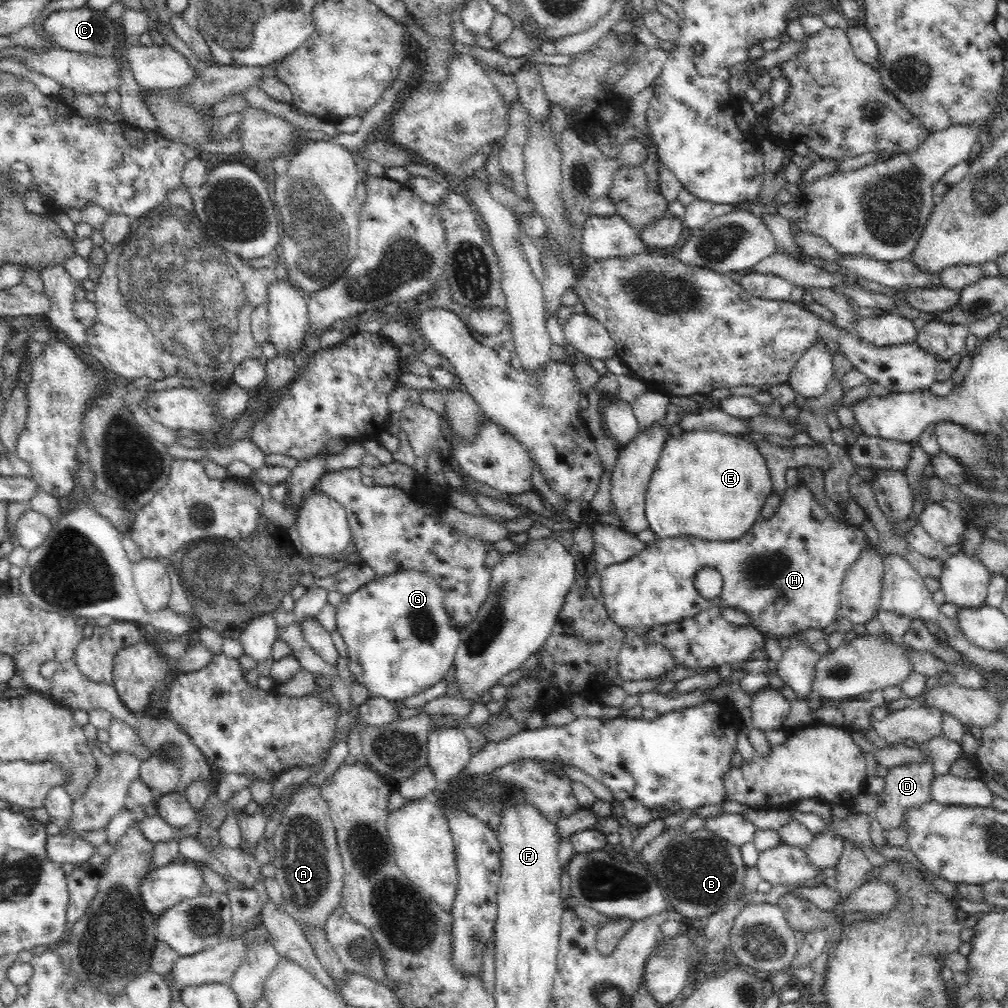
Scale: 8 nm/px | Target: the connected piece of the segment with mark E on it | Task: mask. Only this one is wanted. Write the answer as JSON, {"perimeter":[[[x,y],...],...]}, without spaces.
{"perimeter":[[[686,430],[679,435],[674,435],[664,446],[660,459],[656,461],[654,472],[645,496],[645,515],[649,524],[649,529],[658,539],[667,539],[677,536],[692,536],[704,541],[731,541],[738,540],[744,533],[747,533],[754,523],[761,517],[761,510],[766,499],[773,491],[772,477],[766,464],[766,459],[760,454],[760,449],[755,441],[746,436],[735,435],[717,430]]]}

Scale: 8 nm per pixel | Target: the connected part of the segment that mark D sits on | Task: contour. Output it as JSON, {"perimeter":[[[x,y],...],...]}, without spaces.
{"perimeter":[[[932,761],[922,763],[906,763],[902,766],[890,767],[886,774],[886,788],[884,788],[884,803],[878,806],[877,822],[886,832],[894,828],[904,827],[906,814],[910,808],[918,808],[924,803],[934,802],[932,799],[932,782],[934,782]]]}

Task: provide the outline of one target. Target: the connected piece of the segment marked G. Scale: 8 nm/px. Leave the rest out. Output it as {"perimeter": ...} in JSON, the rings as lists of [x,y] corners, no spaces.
{"perimeter":[[[410,568],[376,576],[357,592],[342,598],[336,608],[336,631],[346,644],[349,669],[371,696],[403,701],[444,679],[455,659],[460,640],[460,626],[446,608],[445,595],[433,576]]]}

